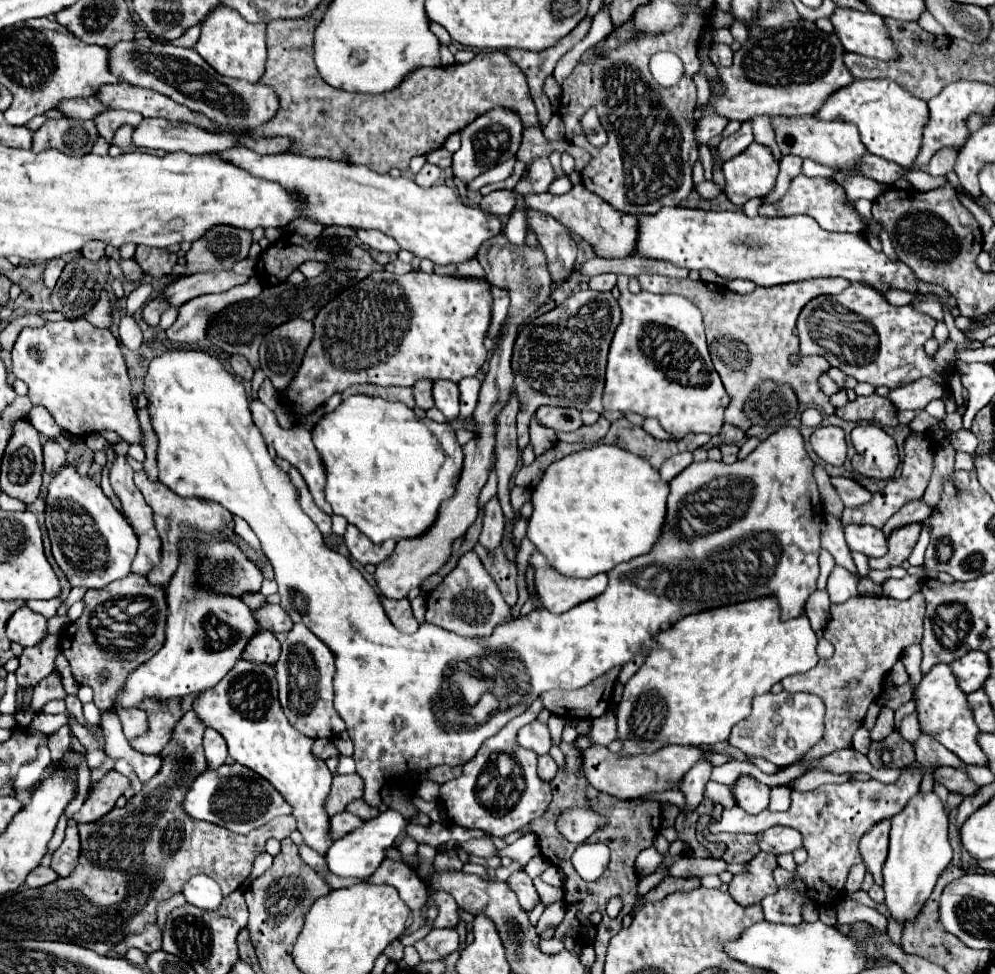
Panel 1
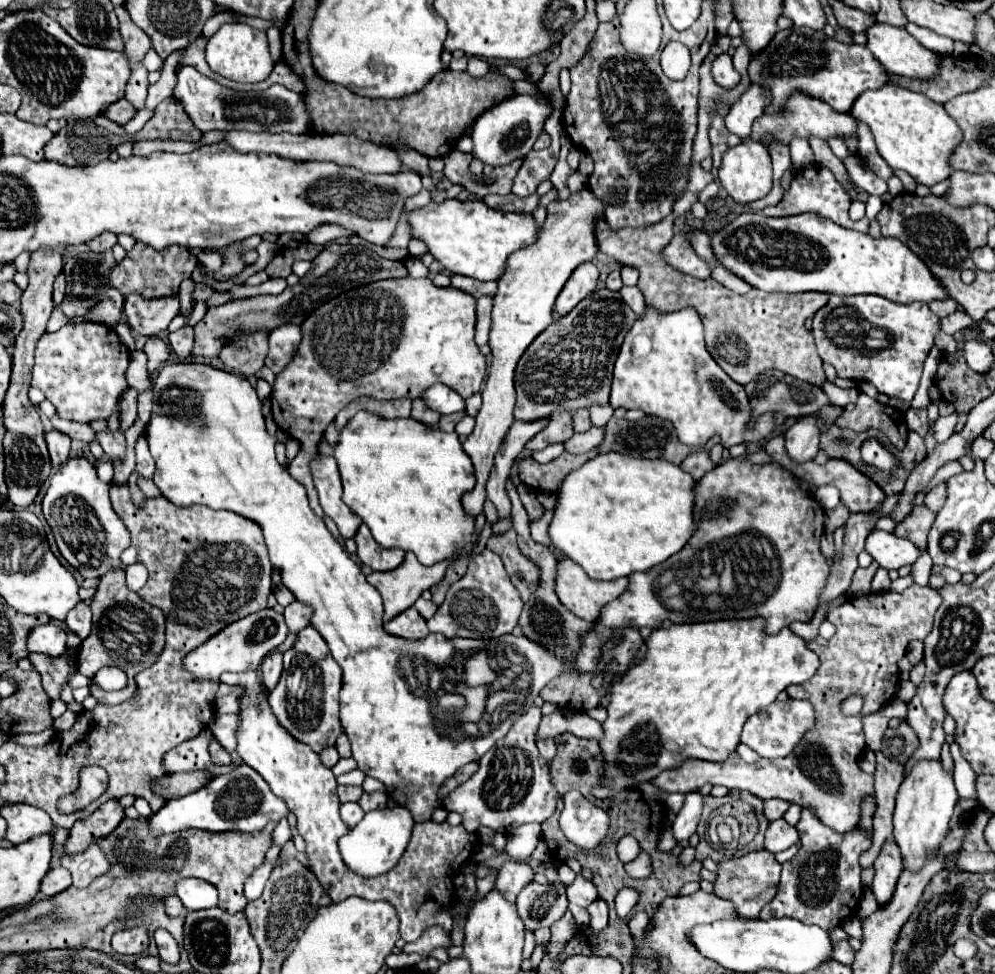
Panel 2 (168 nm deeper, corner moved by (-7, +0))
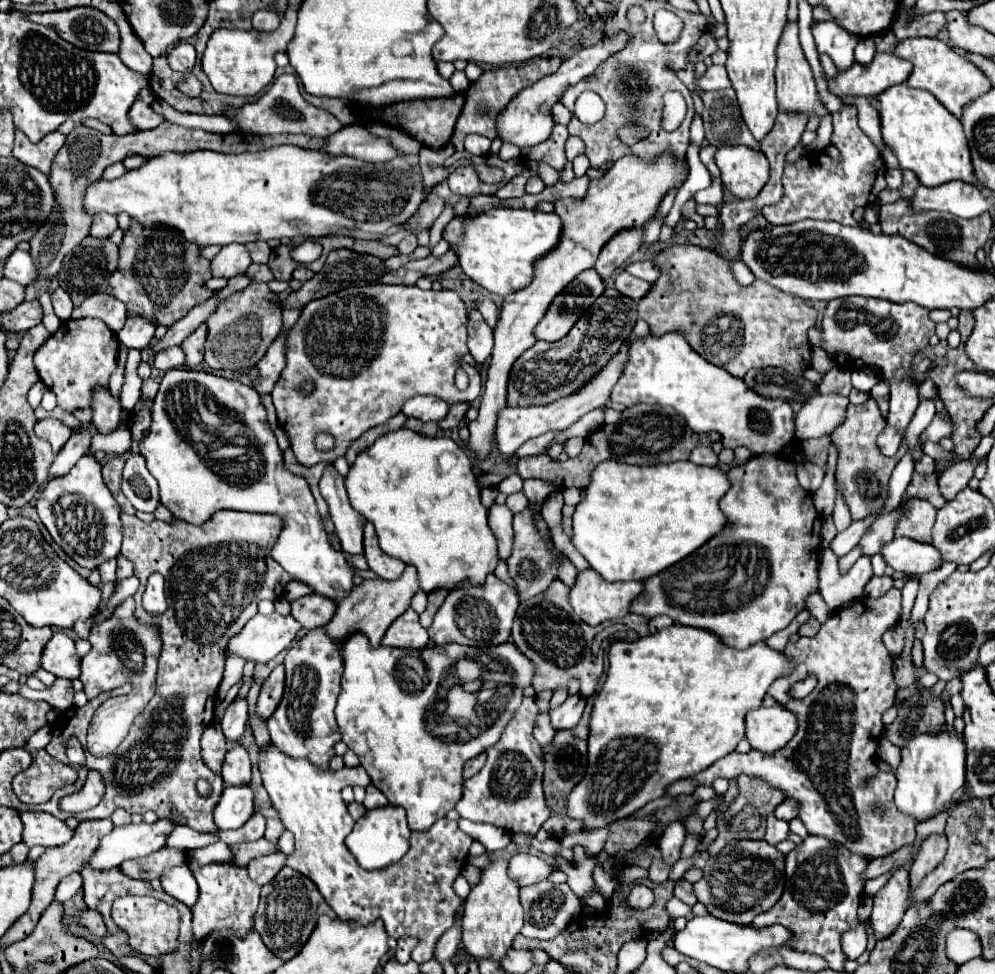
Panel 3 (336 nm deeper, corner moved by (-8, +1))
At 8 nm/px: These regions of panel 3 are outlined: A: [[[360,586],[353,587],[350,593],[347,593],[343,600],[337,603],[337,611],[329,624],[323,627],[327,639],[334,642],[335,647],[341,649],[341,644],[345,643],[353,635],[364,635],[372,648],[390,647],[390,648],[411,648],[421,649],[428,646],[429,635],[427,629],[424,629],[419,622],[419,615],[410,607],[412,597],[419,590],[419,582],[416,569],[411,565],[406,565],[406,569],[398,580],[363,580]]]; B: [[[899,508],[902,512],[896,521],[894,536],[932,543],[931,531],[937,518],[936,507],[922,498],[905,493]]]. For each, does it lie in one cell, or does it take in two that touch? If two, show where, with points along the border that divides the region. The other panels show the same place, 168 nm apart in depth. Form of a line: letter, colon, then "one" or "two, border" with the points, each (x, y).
A: two, border (409, 607), (385, 630), (380, 640), (381, 645)
B: one

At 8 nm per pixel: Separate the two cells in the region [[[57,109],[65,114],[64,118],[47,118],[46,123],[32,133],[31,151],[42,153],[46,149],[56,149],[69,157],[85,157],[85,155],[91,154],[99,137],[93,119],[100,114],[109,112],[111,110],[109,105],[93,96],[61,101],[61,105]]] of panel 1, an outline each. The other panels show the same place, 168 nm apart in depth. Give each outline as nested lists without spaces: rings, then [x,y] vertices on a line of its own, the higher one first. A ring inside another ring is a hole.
[[[96,96],[64,100],[57,109],[61,110],[66,118],[76,120],[93,120],[98,115],[111,110],[109,105],[99,101]]]
[[[47,118],[46,123],[32,133],[31,151],[42,153],[56,149],[69,157],[85,157],[98,140],[94,120]]]

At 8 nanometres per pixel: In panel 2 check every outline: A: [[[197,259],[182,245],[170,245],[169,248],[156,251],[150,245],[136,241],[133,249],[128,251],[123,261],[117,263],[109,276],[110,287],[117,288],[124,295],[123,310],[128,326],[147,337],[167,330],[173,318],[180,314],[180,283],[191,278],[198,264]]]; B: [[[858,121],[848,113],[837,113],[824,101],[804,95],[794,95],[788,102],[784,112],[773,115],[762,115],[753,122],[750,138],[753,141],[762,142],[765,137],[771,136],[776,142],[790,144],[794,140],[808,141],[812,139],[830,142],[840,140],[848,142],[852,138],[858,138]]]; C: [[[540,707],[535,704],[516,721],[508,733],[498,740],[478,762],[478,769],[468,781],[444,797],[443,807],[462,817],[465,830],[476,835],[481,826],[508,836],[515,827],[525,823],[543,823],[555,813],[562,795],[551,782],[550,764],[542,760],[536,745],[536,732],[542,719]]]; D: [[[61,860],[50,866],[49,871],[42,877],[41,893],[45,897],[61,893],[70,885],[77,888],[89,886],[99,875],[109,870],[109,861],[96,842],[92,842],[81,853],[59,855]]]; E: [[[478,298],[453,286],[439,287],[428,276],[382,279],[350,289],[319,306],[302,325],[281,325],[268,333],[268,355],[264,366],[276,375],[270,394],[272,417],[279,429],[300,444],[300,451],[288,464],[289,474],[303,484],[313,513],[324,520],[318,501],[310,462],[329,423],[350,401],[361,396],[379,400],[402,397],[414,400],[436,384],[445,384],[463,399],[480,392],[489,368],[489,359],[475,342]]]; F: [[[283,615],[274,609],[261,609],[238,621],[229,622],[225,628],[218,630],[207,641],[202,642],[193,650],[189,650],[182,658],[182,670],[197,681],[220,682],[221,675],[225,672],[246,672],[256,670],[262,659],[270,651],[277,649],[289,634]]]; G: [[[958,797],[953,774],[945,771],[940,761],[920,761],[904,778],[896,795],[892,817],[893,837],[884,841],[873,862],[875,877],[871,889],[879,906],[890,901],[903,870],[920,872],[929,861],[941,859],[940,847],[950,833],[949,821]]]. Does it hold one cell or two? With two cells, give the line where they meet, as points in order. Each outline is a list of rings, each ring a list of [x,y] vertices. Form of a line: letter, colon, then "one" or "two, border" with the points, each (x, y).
A: two, border (177, 294), (146, 298), (136, 291), (124, 297)
B: one
C: one
D: two, border (56, 863), (59, 863), (68, 871), (71, 875), (72, 884)
E: two, border (300, 325), (302, 336), (295, 355), (288, 365), (276, 375)
F: one
G: two, border (893, 837), (900, 853), (901, 866), (904, 869)

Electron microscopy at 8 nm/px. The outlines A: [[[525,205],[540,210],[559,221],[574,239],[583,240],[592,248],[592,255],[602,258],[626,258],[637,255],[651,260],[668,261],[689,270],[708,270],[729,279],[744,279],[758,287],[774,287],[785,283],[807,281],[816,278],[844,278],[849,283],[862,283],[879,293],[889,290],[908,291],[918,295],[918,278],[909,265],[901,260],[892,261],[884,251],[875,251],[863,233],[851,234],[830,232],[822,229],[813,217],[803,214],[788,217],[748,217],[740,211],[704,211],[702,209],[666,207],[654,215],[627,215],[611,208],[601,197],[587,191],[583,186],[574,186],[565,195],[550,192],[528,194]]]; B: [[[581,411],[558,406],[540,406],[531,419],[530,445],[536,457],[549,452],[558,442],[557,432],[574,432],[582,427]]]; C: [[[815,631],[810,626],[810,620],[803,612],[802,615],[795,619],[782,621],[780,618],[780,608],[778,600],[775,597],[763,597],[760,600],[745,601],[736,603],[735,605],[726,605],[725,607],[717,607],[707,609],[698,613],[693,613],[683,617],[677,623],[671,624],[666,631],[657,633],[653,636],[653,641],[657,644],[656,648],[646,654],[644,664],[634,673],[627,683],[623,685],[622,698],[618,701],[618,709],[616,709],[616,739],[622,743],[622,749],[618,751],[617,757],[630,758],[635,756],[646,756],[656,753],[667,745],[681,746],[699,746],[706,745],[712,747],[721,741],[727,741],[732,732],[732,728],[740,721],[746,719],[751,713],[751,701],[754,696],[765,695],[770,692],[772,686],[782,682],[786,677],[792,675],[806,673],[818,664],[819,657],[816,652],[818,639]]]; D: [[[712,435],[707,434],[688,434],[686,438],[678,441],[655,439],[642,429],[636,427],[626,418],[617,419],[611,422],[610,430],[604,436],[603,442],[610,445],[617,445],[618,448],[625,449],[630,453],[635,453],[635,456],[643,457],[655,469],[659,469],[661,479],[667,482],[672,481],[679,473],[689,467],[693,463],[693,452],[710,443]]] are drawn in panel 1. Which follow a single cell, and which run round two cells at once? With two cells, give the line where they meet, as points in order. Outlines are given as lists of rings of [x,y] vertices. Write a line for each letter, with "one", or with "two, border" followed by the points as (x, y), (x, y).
A: two, border (637, 216), (638, 228), (637, 241), (634, 246), (635, 254)
B: two, border (534, 416), (540, 424), (556, 432)
C: one
D: two, border (692, 452), (689, 450), (677, 452), (670, 456), (659, 468)

